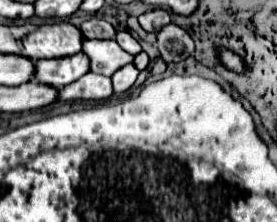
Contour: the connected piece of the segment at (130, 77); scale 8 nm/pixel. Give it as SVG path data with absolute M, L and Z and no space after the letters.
M133 63L123 65L121 71L117 69L117 73L113 73L113 77L111 77L111 79L113 79L113 91L115 91L115 93L127 91L127 89L135 83L137 75L139 75L139 71L137 71L137 67L135 67Z

